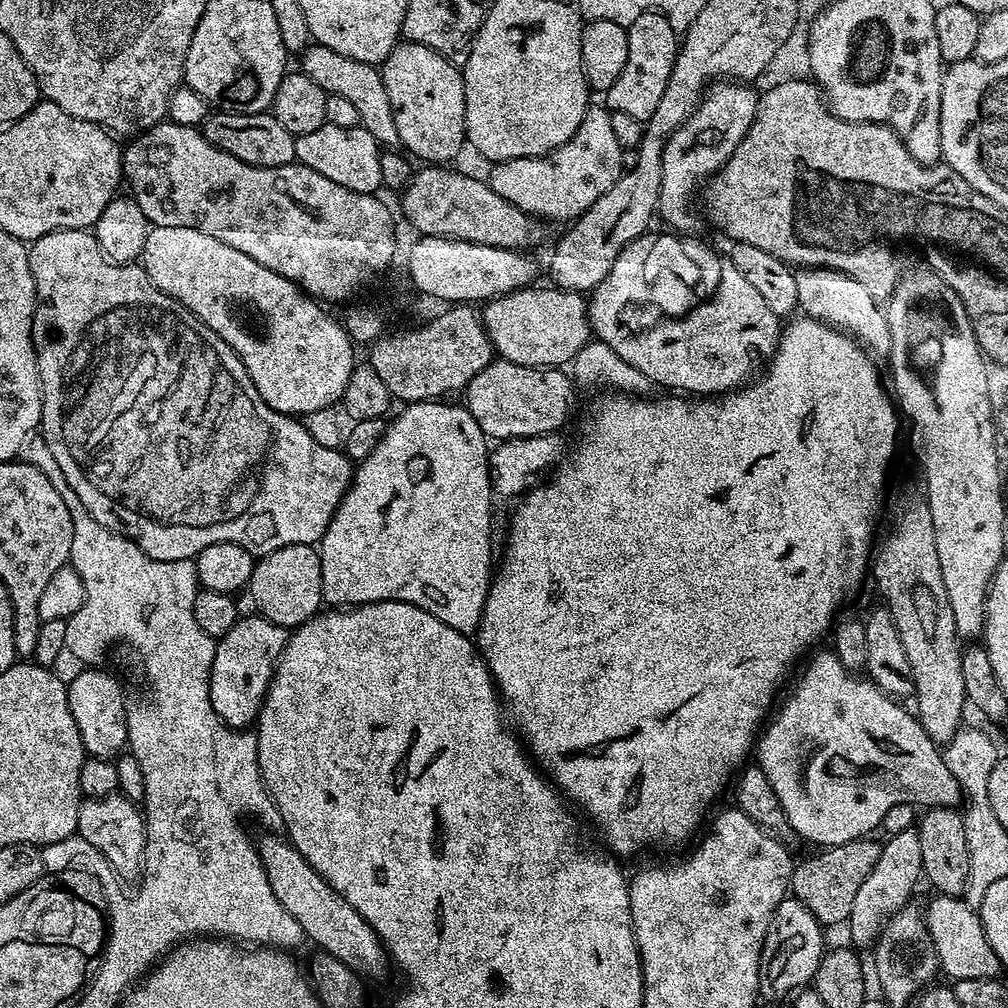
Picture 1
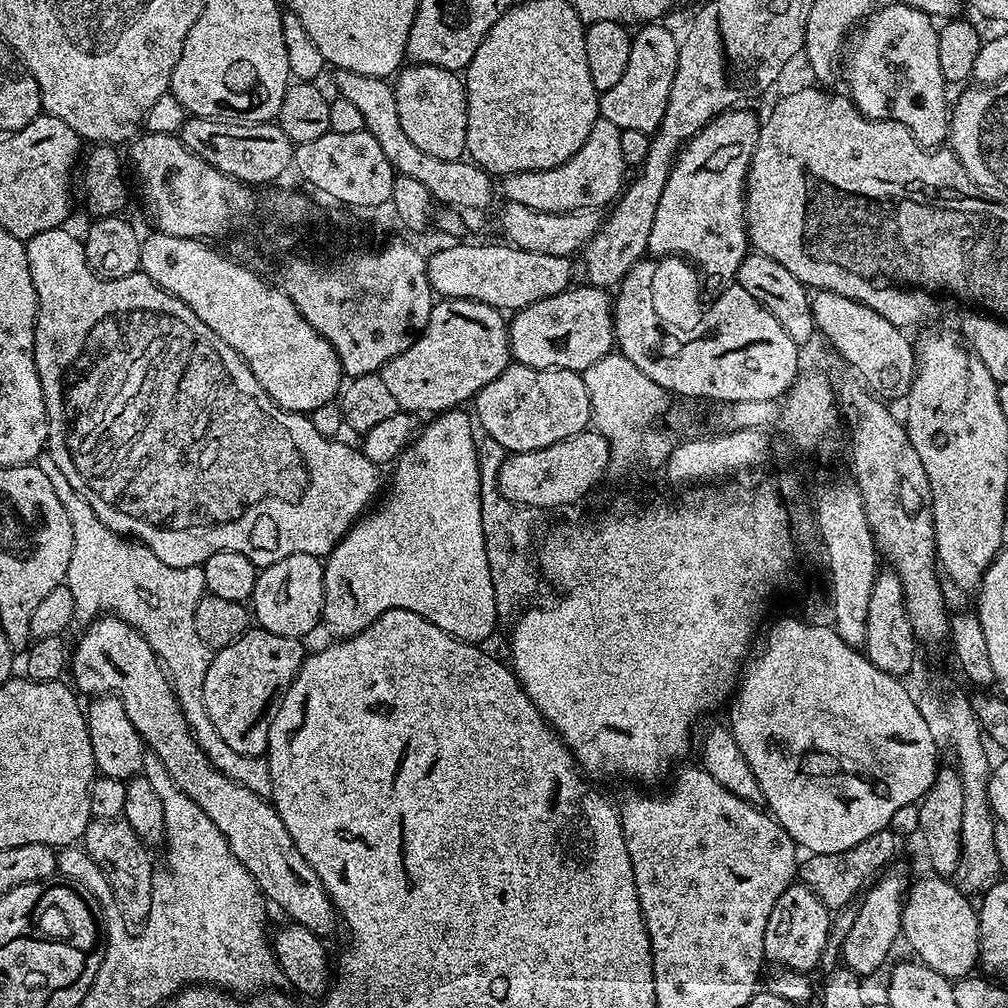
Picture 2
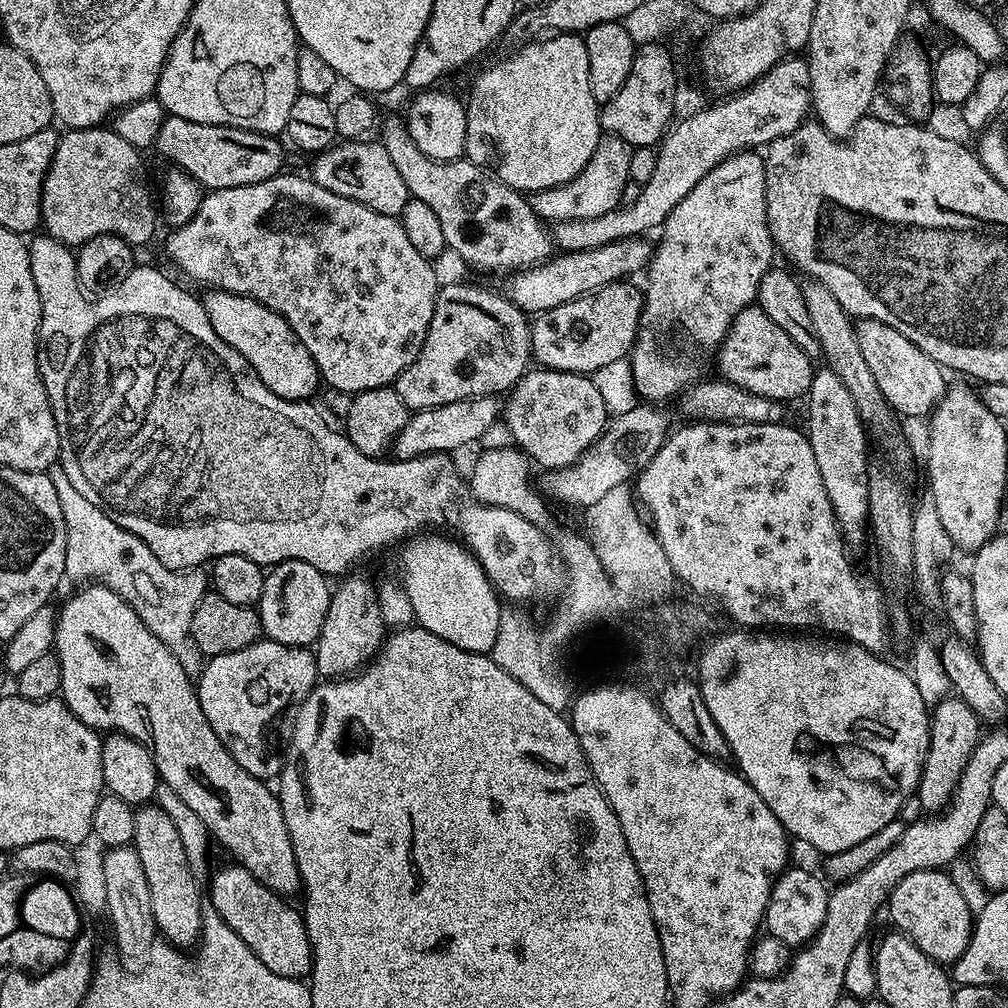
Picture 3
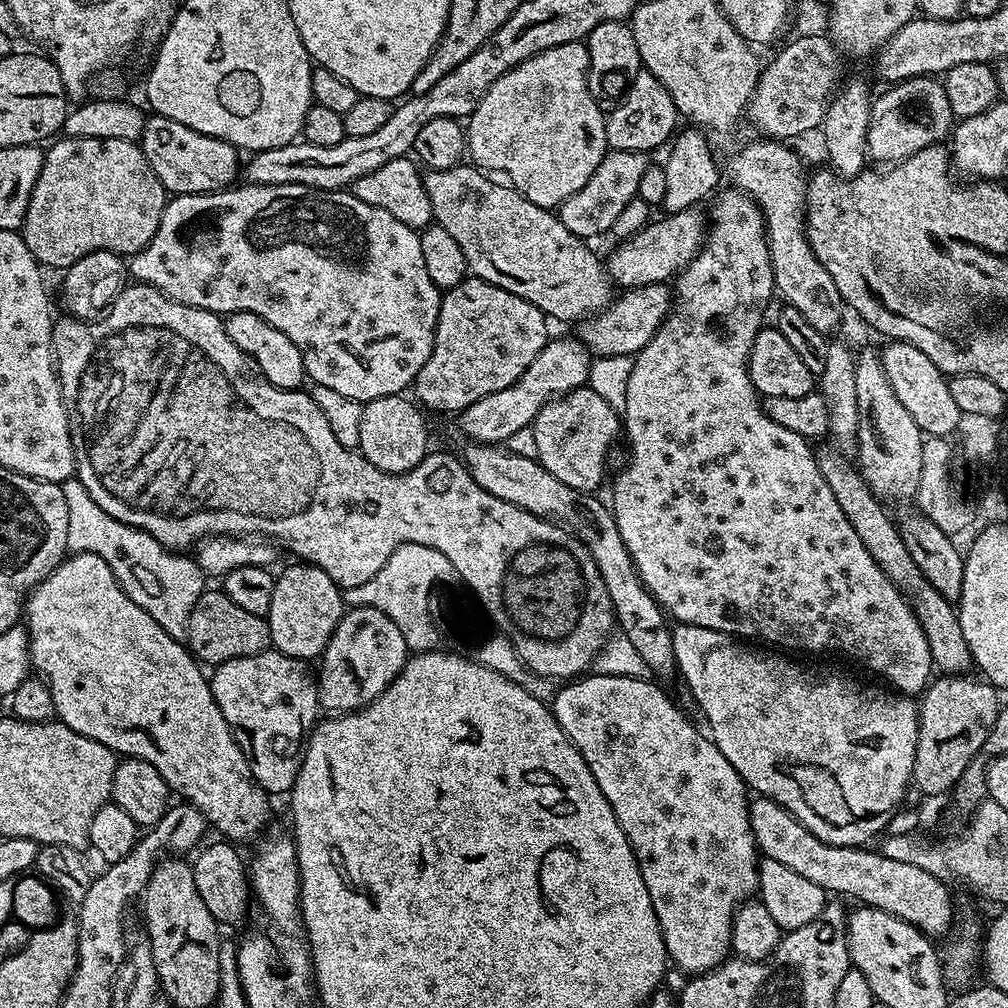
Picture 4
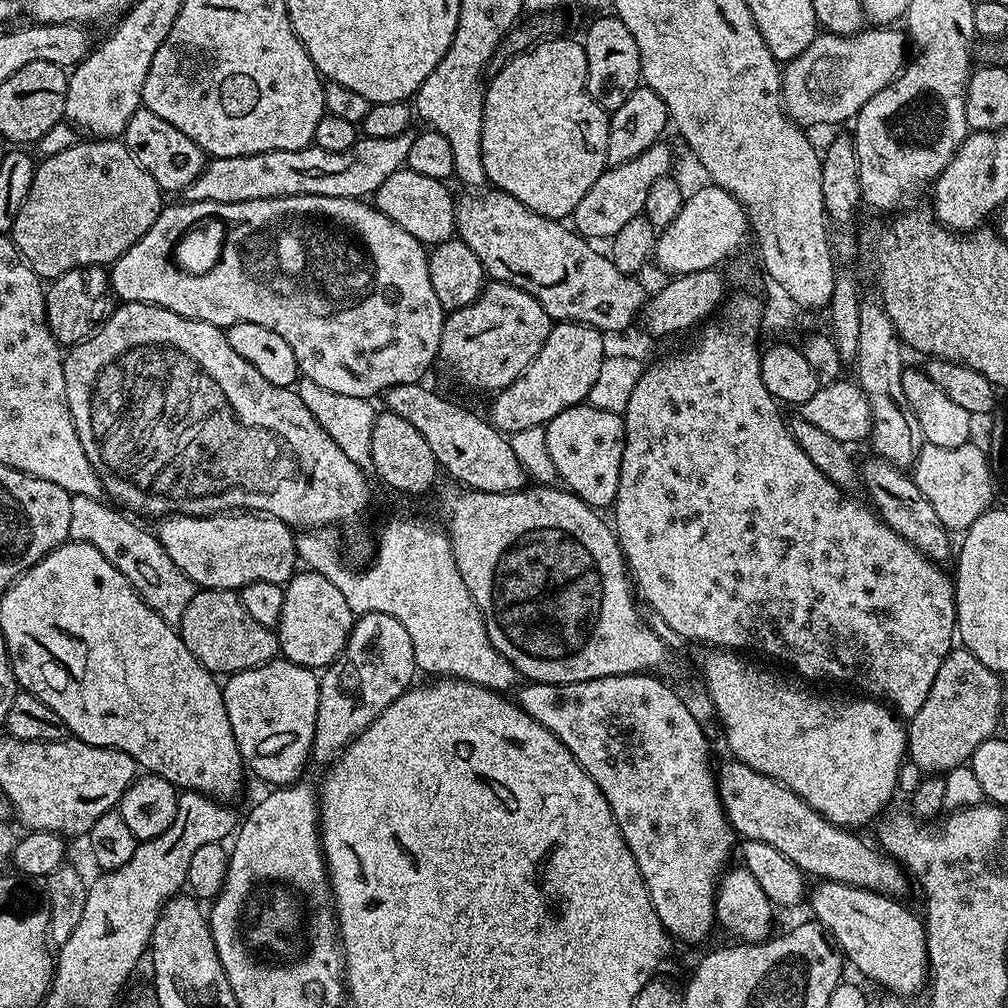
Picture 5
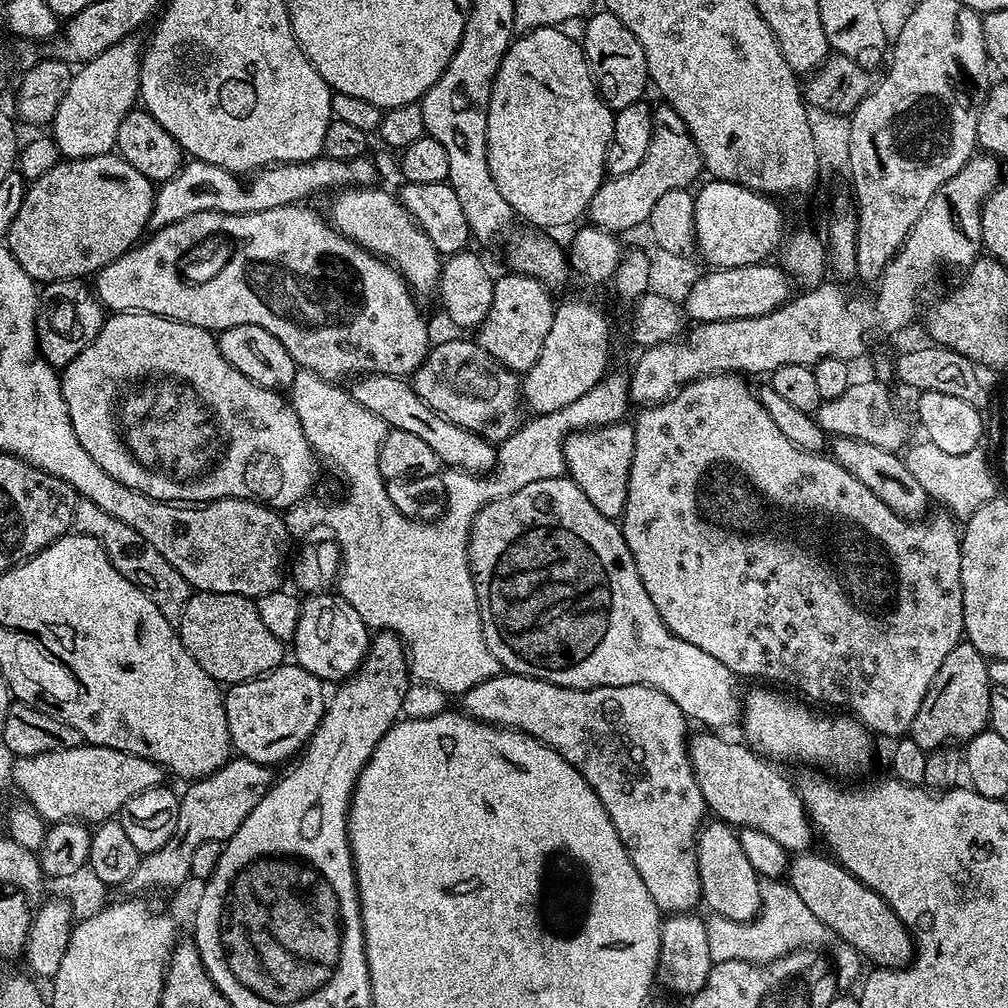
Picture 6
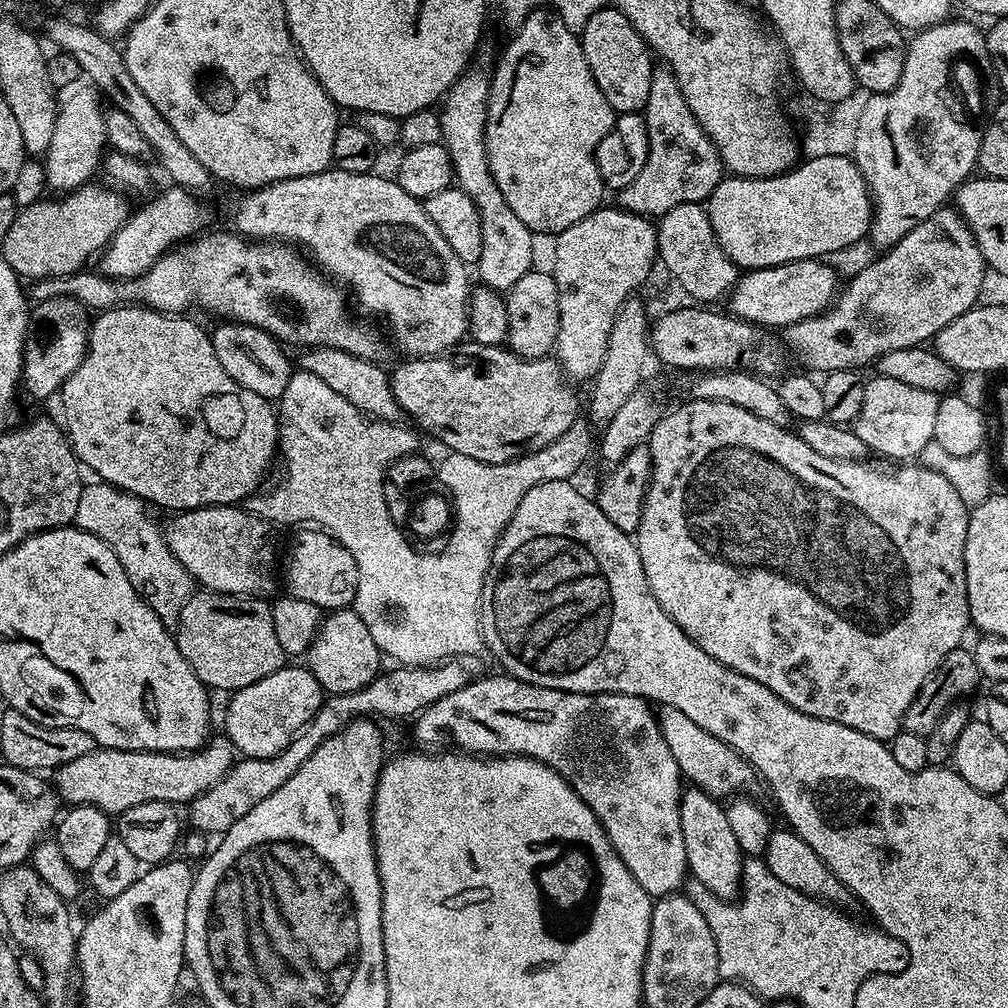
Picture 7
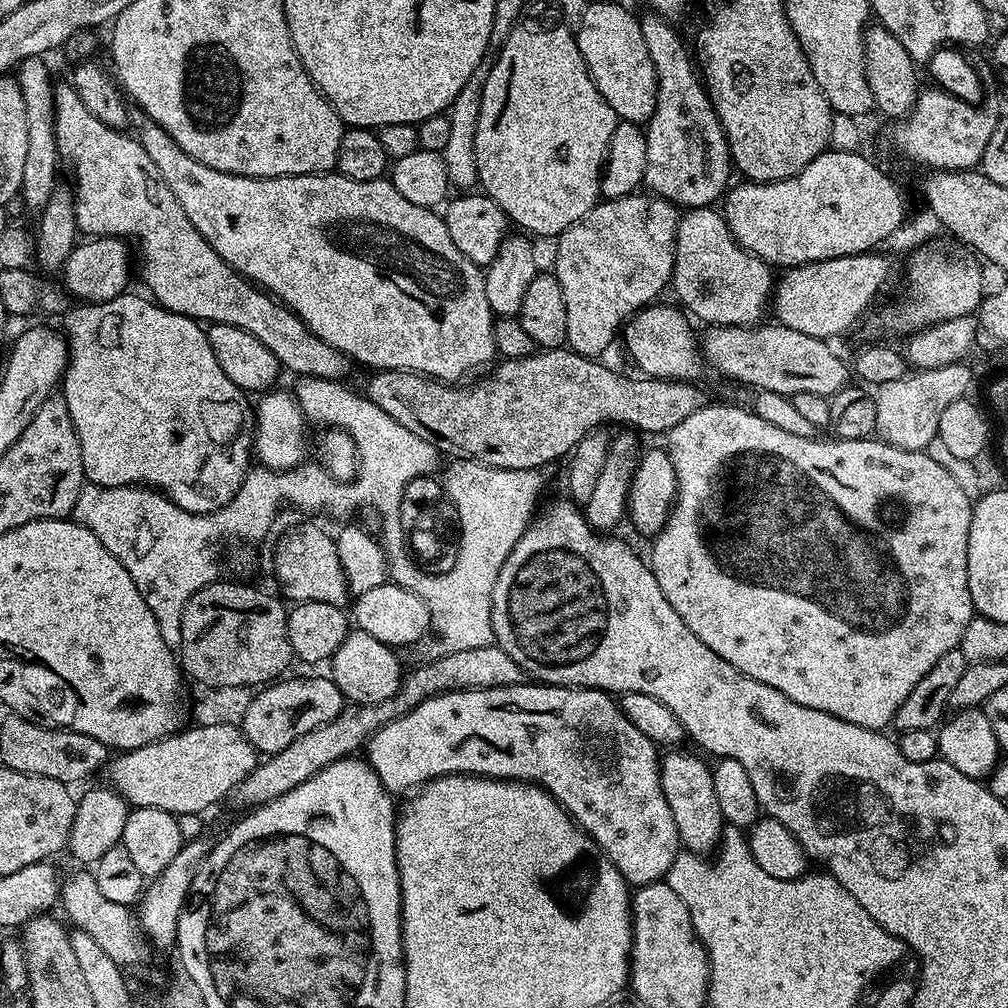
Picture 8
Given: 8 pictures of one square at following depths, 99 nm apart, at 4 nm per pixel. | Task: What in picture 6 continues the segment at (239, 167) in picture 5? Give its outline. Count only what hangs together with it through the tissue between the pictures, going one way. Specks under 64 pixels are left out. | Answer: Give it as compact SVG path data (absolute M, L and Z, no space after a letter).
M367 155L359 156L353 160L330 160L327 158L317 158L306 162L294 162L293 164L273 164L260 169L251 177L249 184L243 184L241 177L235 172L226 170L222 166L214 166L210 162L189 159L179 174L174 178L163 181L156 188L156 197L152 207L152 217L148 223L149 229L165 228L190 214L202 214L203 212L221 212L222 214L250 214L251 212L261 212L262 210L274 210L278 206L287 204L298 204L307 201L307 196L312 196L315 192L328 192L333 190L347 190L349 188L367 188L375 185L376 164L368 160Z

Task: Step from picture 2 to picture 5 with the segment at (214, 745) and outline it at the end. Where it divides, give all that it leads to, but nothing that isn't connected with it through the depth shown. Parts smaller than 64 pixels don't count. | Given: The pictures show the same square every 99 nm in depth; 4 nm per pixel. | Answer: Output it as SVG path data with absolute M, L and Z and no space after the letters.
M73 496L70 502L69 537L82 544L94 545L132 583L140 599L145 600L166 623L179 625L182 614L186 614L186 606L190 606L190 598L198 591L197 585L186 578L186 574L182 574L174 562L170 562L170 554L166 554L160 544L159 535L152 533L151 536L131 520L131 515L117 510L111 503L104 503L103 499Z

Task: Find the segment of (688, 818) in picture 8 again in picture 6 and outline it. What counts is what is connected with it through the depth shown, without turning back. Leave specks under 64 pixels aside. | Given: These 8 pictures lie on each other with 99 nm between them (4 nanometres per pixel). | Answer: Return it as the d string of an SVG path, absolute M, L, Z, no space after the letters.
M717 819L705 823L696 838L696 857L700 875L700 894L703 903L708 903L709 913L739 924L752 920L759 914L762 878L746 859L742 842L733 825Z

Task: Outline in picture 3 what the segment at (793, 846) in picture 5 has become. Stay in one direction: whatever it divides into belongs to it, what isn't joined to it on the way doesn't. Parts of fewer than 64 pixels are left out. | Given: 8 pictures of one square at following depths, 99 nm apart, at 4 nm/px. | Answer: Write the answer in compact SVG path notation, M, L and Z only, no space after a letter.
M918 870L914 874L906 874L898 886L888 895L886 913L893 920L895 931L903 932L932 960L941 966L951 966L956 959L966 950L966 946L972 941L972 925L974 914L970 906L966 906L966 898L958 891L958 886L954 886L951 875L944 870Z

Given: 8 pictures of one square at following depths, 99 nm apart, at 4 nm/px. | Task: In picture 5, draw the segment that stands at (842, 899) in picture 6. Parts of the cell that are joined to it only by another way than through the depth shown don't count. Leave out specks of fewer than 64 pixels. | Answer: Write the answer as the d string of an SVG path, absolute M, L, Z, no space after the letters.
M825 880L810 892L812 912L821 928L828 933L837 948L868 980L888 988L889 993L905 998L925 991L930 979L928 943L924 937L924 921L900 904L899 899L855 888L849 884Z

